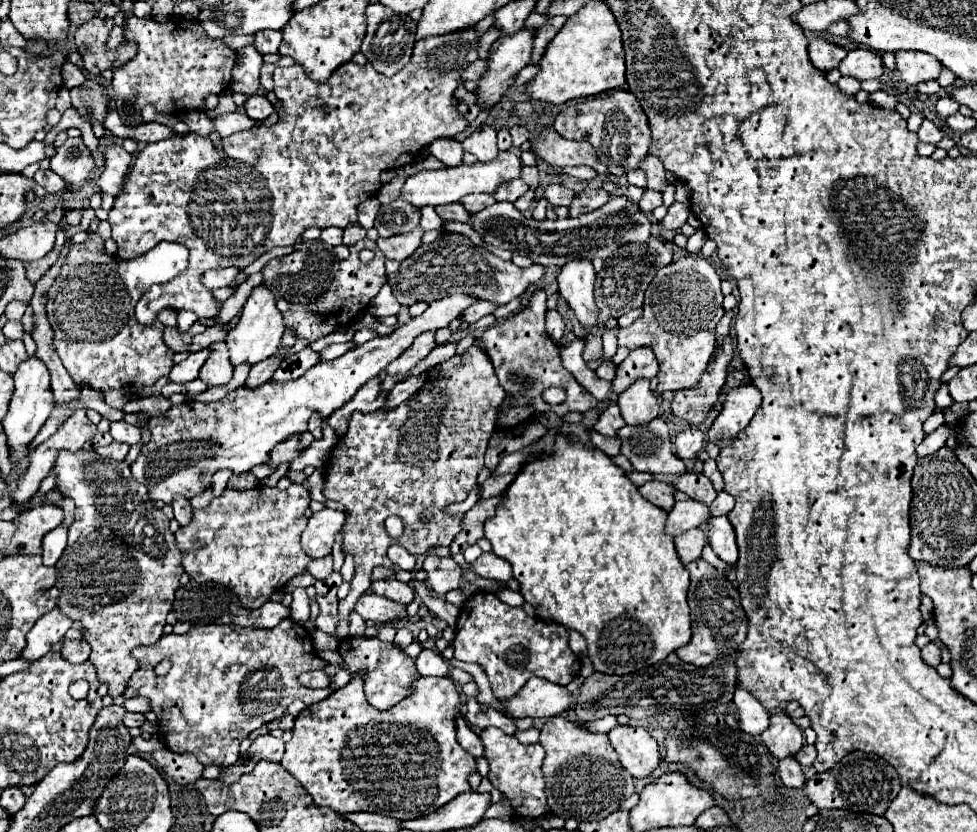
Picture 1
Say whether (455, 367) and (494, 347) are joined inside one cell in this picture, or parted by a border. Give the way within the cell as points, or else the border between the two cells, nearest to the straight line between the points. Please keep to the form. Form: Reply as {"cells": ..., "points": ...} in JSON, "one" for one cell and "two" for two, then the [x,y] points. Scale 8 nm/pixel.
{"cells":"two","points":[[475,345],[480,345],[482,350],[488,355],[490,362],[494,365],[498,378]]}

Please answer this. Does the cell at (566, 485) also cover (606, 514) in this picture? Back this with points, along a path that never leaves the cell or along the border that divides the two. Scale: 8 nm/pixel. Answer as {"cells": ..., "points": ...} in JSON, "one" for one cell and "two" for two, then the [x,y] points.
{"cells":"one","points":[[588,496]]}

